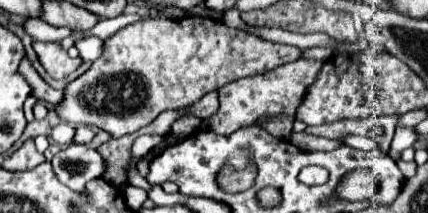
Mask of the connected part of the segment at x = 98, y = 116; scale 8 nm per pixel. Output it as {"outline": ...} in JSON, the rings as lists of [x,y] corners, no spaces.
{"outline":[[[186,16],[178,20],[140,20],[104,40],[102,56],[96,62],[92,62],[92,66],[82,76],[72,80],[64,88],[64,102],[56,106],[56,114],[60,120],[68,124],[98,126],[110,132],[114,138],[120,138],[124,134],[148,126],[162,110],[192,106],[204,94],[220,90],[228,82],[234,82],[244,76],[266,74],[280,64],[298,60],[300,56],[302,50],[296,46],[272,44],[210,18]]]}

